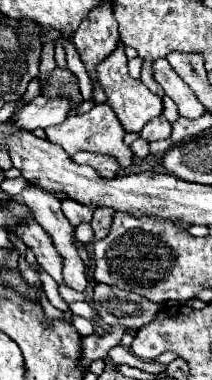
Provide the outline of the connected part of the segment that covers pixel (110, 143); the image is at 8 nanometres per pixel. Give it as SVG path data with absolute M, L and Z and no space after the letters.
M96 104L90 112L86 114L72 114L70 118L66 118L62 124L58 126L50 126L46 128L48 140L62 146L66 154L76 154L76 152L96 152L96 154L110 154L118 160L120 168L128 168L134 162L134 152L130 150L130 146L124 142L124 134L126 130L122 128L122 124L118 124L118 118L114 116L112 108L108 108L108 104Z

